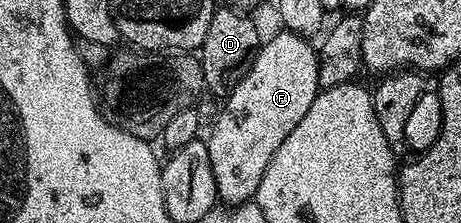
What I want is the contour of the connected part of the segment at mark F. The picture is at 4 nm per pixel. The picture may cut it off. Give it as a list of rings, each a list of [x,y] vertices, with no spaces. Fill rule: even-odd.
[[[282,32],[276,38],[262,43],[255,52],[249,72],[226,95],[223,111],[215,118],[211,126],[211,135],[205,138],[209,164],[213,168],[215,193],[220,203],[228,207],[240,206],[243,202],[254,199],[257,188],[261,184],[261,176],[265,176],[265,168],[269,168],[269,160],[273,160],[273,152],[281,148],[285,136],[293,132],[297,124],[301,124],[301,116],[309,112],[309,104],[320,92],[319,55],[314,45],[310,46],[306,37],[290,32]]]

